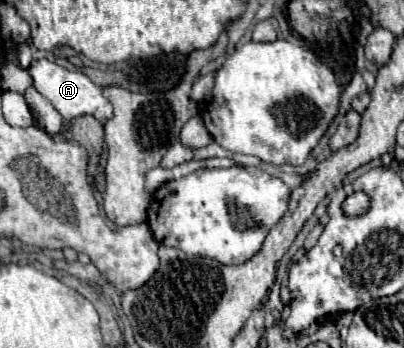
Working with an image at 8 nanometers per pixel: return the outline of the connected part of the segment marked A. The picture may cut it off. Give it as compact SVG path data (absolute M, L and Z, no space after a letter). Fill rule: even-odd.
M44 58L44 60L34 62L28 68L28 72L34 80L34 88L60 112L60 116L62 116L62 132L60 134L66 134L70 130L70 122L82 114L92 114L100 122L108 122L112 118L112 104L102 96L102 88L96 86L80 70L66 70L66 68L58 66L56 62L50 62Z

